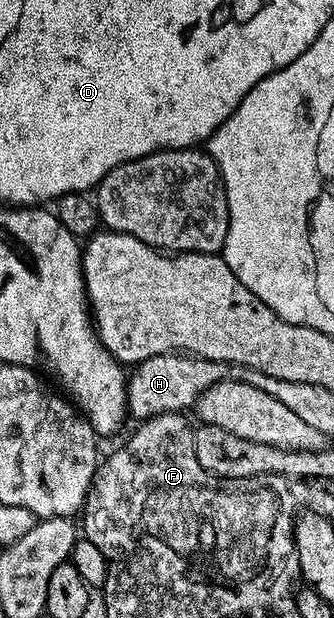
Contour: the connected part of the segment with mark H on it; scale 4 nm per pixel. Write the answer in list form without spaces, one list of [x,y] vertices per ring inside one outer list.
[[[164,353],[142,361],[128,374],[125,404],[130,418],[144,419],[167,413],[189,411],[196,406],[199,395],[217,381],[227,377],[227,367],[187,353]]]

